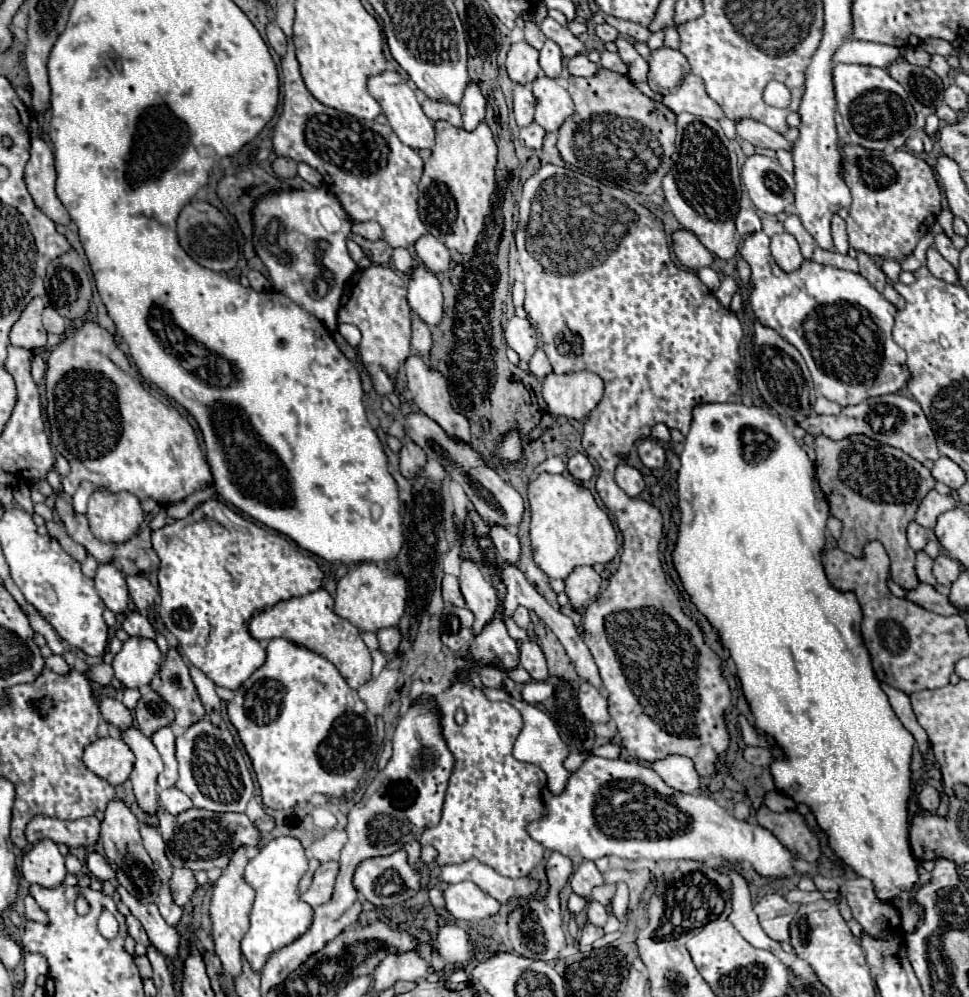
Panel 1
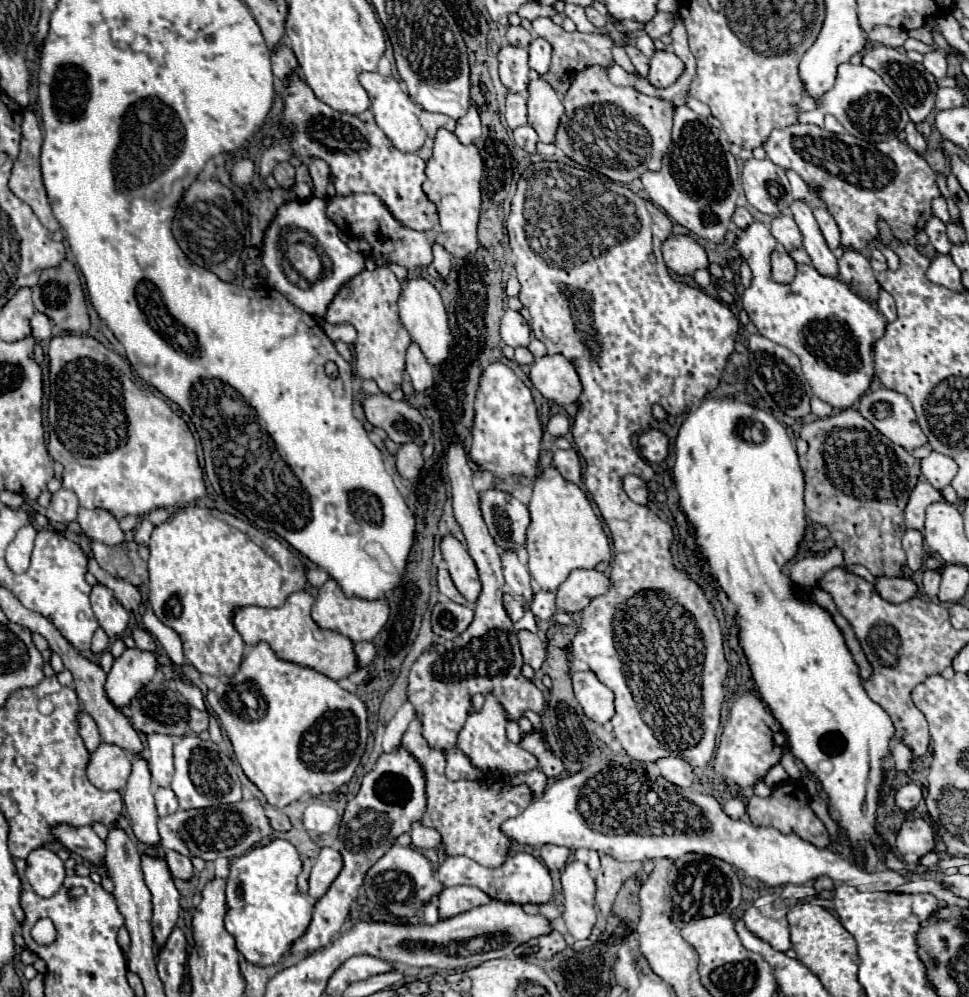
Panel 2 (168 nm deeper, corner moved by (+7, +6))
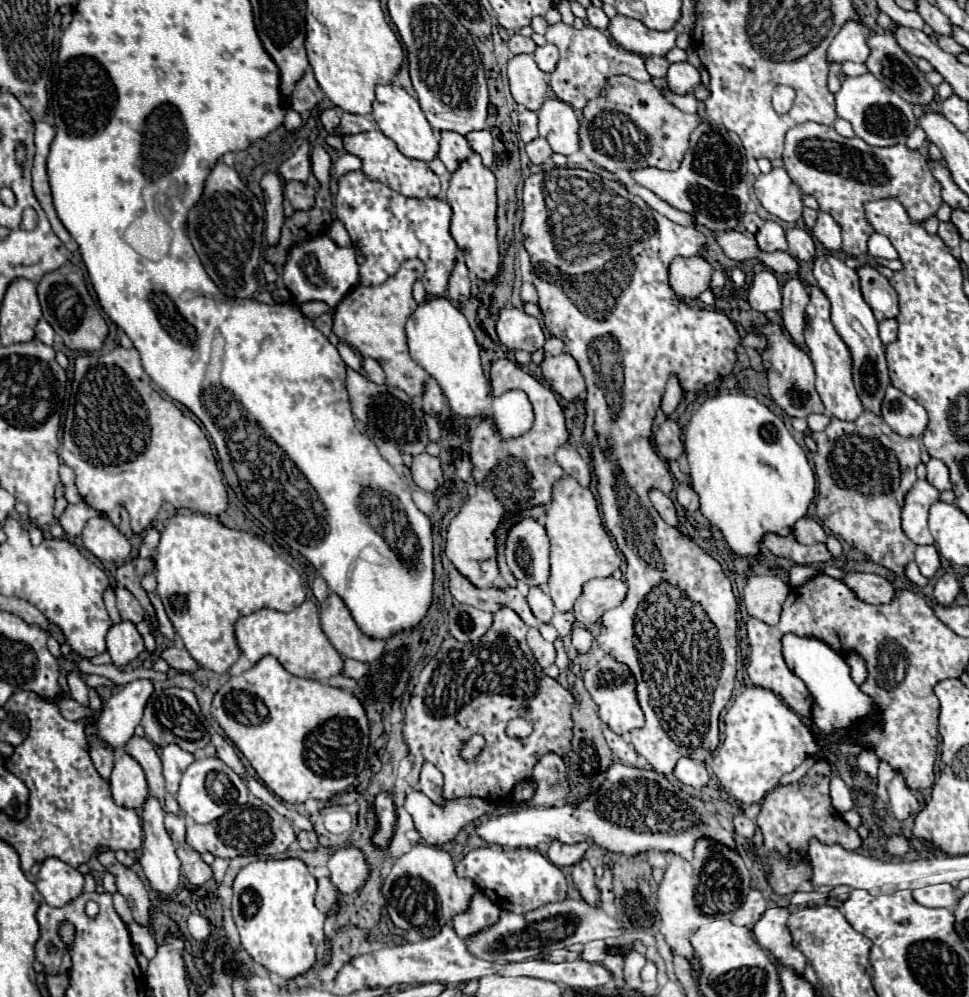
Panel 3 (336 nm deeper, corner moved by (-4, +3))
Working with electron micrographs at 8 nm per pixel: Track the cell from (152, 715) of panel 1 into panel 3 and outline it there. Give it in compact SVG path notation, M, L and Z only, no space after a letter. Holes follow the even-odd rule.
M157 687L153 691L153 695L147 701L145 707L145 715L141 719L141 725L145 729L145 735L151 743L155 743L157 747L167 747L171 743L179 745L183 751L195 753L197 749L203 749L211 735L205 727L205 717L199 709L197 697L191 691L185 689L175 689L175 687Z

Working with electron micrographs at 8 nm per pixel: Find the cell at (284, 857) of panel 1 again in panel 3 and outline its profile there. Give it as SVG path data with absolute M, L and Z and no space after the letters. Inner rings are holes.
M269 859L269 861L255 861L255 863L249 863L247 867L243 867L233 883L233 905L231 905L231 913L233 913L233 921L237 925L237 931L239 931L239 937L241 937L241 945L243 949L253 957L255 963L263 965L269 973L275 973L277 977L281 979L293 979L297 975L303 975L305 971L309 971L315 963L317 963L317 949L319 945L325 941L325 933L323 933L323 923L325 923L325 913L321 913L315 903L313 903L313 897L315 897L315 891L317 891L317 881L313 879L313 875L309 873L307 865L299 859L281 859L281 861L275 861L275 859Z

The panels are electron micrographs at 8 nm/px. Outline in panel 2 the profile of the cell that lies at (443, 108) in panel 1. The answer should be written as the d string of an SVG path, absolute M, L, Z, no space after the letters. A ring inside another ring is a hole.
M426 110L420 112L420 124L422 124L422 128L426 128L428 136L432 136L432 138L434 138L438 128L454 130L454 126L456 126L456 122L450 116L438 114L438 112L426 112Z

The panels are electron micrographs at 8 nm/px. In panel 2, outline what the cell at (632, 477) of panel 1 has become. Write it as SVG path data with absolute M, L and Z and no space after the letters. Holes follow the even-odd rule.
M628 474L628 476L622 478L622 486L624 486L624 492L628 494L630 500L634 500L638 504L646 504L648 502L648 488L646 488L642 478Z

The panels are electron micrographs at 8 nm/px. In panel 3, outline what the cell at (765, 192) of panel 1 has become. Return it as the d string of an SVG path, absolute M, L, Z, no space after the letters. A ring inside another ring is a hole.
M783 167L757 177L755 195L759 203L779 219L787 223L799 223L803 219L803 193Z

